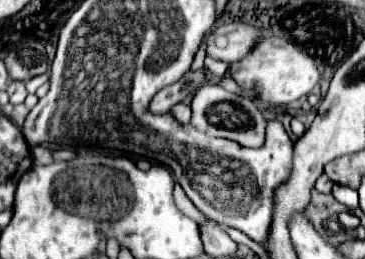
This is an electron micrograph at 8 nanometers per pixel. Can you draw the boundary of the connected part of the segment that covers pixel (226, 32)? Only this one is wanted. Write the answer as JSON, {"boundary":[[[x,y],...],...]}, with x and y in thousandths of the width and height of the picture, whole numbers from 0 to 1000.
{"boundary":[[[625,89],[592,104],[564,143],[564,212],[581,228],[608,228],[614,243],[658,236],[723,127],[674,89]]]}

